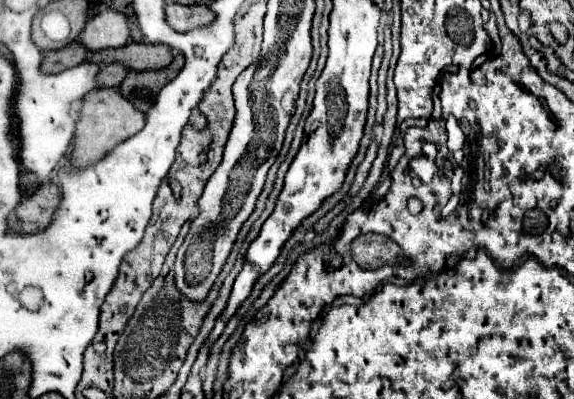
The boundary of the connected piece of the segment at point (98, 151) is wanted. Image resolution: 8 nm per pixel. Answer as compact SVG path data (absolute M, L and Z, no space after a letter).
M116 87L92 89L90 93L86 93L80 121L76 123L76 135L74 135L76 149L72 151L72 163L78 167L84 167L94 161L100 161L100 157L104 157L118 143L138 133L144 127L144 123L146 123L144 113L138 111L126 97L122 97Z

